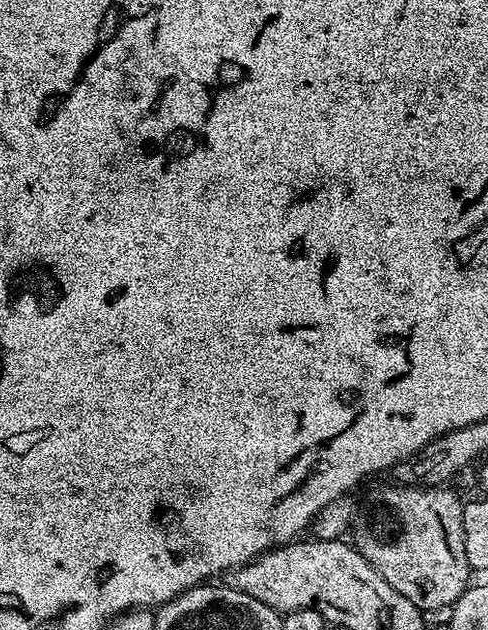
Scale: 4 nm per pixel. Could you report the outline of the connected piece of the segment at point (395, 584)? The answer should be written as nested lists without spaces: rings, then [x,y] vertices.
[[[393,485],[394,487],[382,487],[374,495],[374,531],[362,531],[356,540],[358,552],[362,554],[368,561],[368,565],[372,565],[372,569],[376,569],[376,573],[380,573],[380,577],[384,577],[384,581],[388,581],[388,585],[392,585],[392,589],[396,589],[396,593],[400,593],[400,597],[408,597],[408,601],[412,601],[412,605],[416,605],[418,610],[425,613],[427,611],[435,611],[441,607],[453,607],[455,601],[466,592],[470,583],[470,566],[468,565],[468,557],[464,557],[464,517],[462,509],[463,500],[458,500],[458,495],[454,491],[449,491],[446,485]]]

